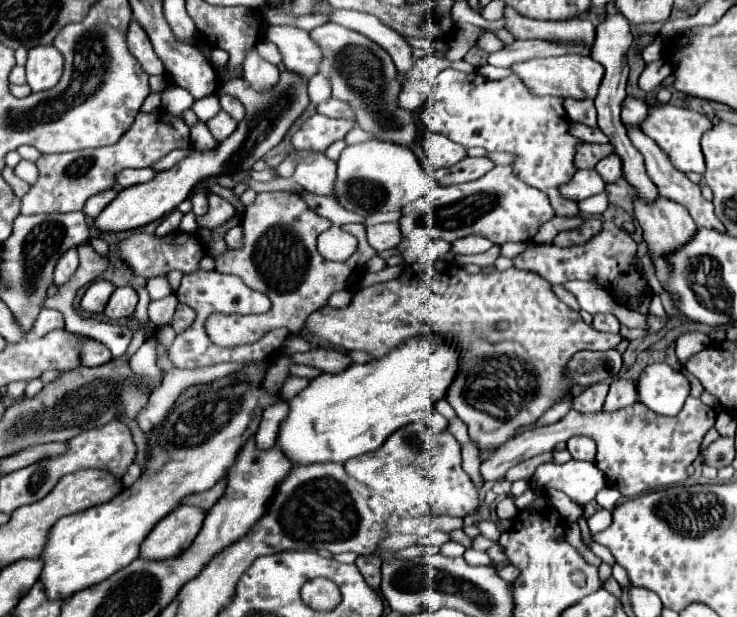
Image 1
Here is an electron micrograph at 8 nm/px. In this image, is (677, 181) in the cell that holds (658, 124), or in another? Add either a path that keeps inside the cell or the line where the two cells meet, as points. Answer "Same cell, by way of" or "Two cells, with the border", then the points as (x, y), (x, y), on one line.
Two cells, with the border (640, 126), (641, 130), (649, 138), (655, 140), (662, 147), (665, 154), (675, 165), (675, 168), (686, 173)

